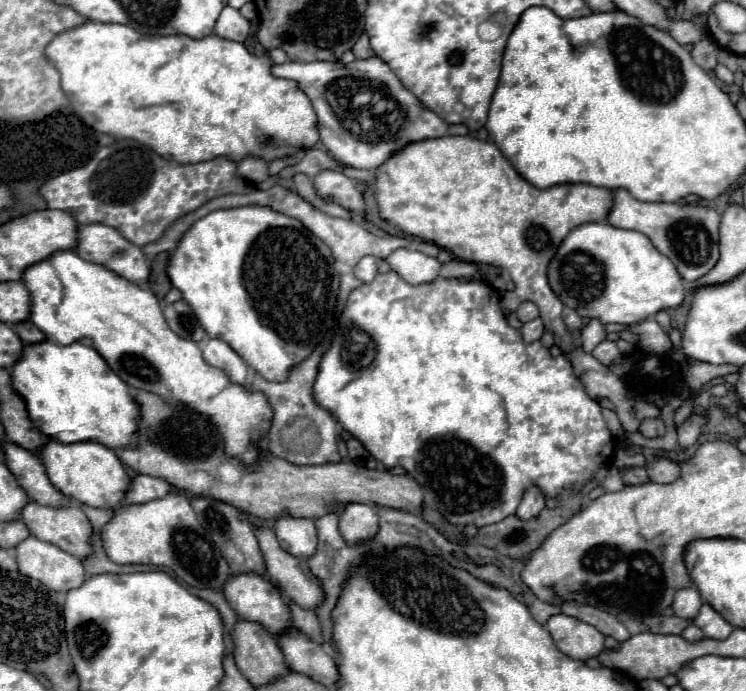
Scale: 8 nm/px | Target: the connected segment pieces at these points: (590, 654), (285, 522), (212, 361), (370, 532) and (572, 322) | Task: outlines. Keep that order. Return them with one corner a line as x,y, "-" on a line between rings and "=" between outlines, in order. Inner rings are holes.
558,614
546,622
546,628
552,634
556,646
574,660
588,660
600,656
606,650
604,636
594,626
588,626
578,618
=
282,516
274,526
280,546
298,558
310,558
318,548
318,532
314,520
=
206,338
202,342
202,354
204,360
210,366
216,366
220,370
224,370
232,382
236,384
246,384
246,370
248,366
244,364
244,360
220,338
=
348,504
340,516
340,534
348,546
356,546
364,540
372,540
378,534
378,514
368,504
=
564,308
562,318
564,318
564,324
566,324
566,328
568,328
570,332
576,332
576,330
582,328
582,318
576,314
576,310
568,310
568,308

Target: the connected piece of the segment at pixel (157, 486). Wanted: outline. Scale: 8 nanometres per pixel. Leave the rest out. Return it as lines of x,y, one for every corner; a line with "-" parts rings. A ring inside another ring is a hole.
134,476
130,490
126,494
126,502
128,504
144,504
144,502
152,502
156,498
164,498
166,494
170,494
170,484
164,482
162,478
152,478
152,476

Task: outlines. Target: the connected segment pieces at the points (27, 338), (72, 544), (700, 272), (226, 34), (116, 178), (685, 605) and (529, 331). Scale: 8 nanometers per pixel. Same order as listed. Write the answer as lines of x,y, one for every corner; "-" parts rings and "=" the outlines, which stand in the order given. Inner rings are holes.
30,320
16,324
16,332
18,332
18,336
20,336
26,344
38,344
38,342
44,342
44,340
46,340
44,332
42,332
40,328
36,328
=
30,500
28,506
22,510
22,520
28,526
28,530
32,532
32,536
36,536
44,542
56,544
58,548
62,548
64,552
68,552
80,560
86,560
92,556
90,540
94,536
94,530
92,530
90,520
86,518
86,514
82,512
82,508
78,504
72,504
70,508
50,508
50,506
40,506
38,502
=
614,190
614,206
608,216
608,224
616,228
626,228
626,230
638,230
646,234
652,244
668,256
680,276
686,282
694,282
696,278
704,276
712,266
718,262
718,228
720,228
722,216
704,206
680,206
680,204
662,204
662,202
642,202
632,198
628,190
=
226,6
218,18
218,36
234,42
244,42
250,34
250,22
234,8
=
118,140
112,146
100,148
82,168
74,168
50,178
40,188
40,194
50,208
72,214
80,224
100,222
104,226
112,226
120,230
120,234
124,234
124,238
128,238
132,244
142,248
158,242
170,224
198,210
208,200
222,194
242,194
252,190
252,184
246,184
236,176
236,162
230,162
222,156
208,162
180,166
162,156
148,154
154,154
154,150
136,140
=
692,586
692,588
684,588
684,590
678,590
676,596
674,596
674,604
672,604
672,610
676,616
680,618
696,618
698,610
702,606
702,598
700,598
700,592
=
536,318
536,320
532,320
532,322
526,322
526,324
524,324
522,328
520,328
522,340
524,340
526,344
530,344
530,342
536,342
536,340
540,340
542,332
544,332
544,324
540,322
540,318

